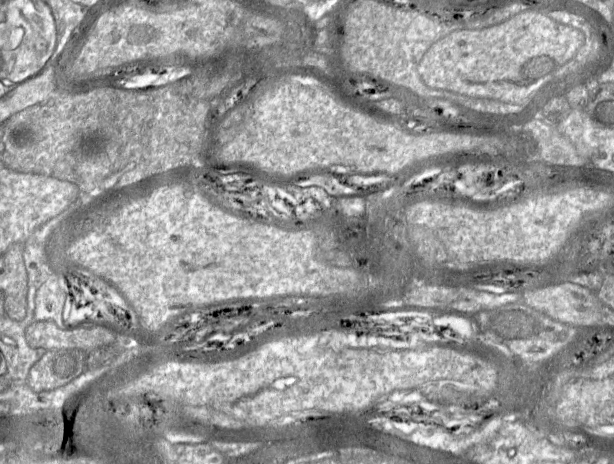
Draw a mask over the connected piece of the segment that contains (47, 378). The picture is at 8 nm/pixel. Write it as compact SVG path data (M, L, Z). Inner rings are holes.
M47 350L31 368L27 383L34 392L64 386L86 370L87 353L80 350Z

